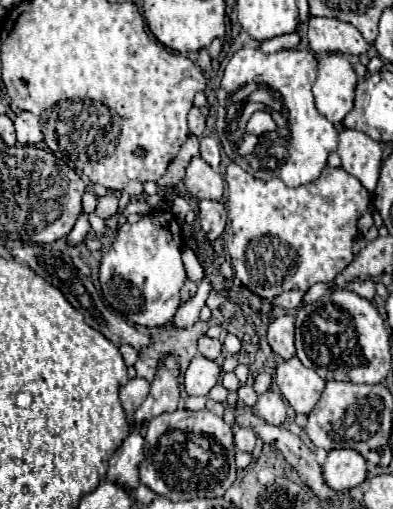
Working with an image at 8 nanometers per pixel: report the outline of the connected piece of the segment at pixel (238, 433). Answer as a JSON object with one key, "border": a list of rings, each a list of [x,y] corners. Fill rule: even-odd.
{"border":[[[234,427],[234,443],[236,443],[236,449],[252,453],[252,449],[256,445],[256,435],[250,429]]]}

